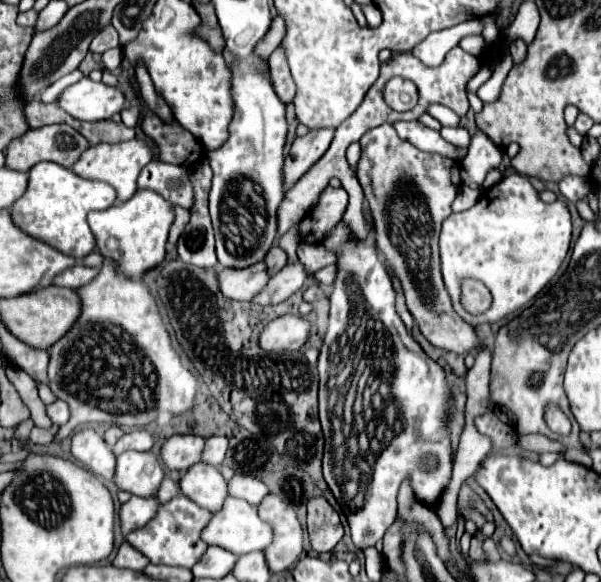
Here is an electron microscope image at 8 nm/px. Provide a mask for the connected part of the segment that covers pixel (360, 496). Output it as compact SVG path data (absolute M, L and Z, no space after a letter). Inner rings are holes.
M343 219L321 243L337 255L337 277L329 295L329 325L319 353L319 419L325 435L323 475L347 515L355 547L367 549L379 545L393 523L401 481L411 479L411 489L423 505L439 505L453 469L449 427L453 421L455 399L441 365L425 355L397 315L395 289L379 251L357 241ZM379 387L389 387L389 393L381 395ZM425 453L437 453L437 459L441 461L437 471L425 473L419 467L419 459Z

